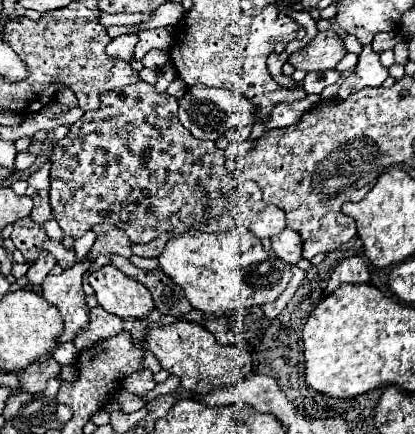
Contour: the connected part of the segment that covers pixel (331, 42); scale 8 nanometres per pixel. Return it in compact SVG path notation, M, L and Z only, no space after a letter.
M322 31L318 33L306 47L294 51L288 61L296 69L304 69L306 73L310 71L326 71L334 69L334 65L344 57L346 49L338 37L338 33Z

